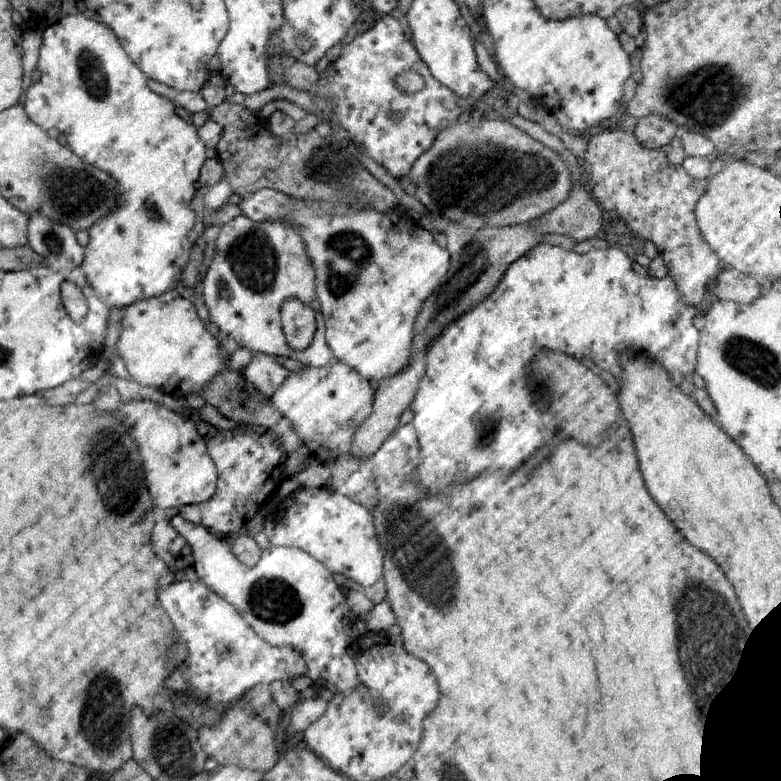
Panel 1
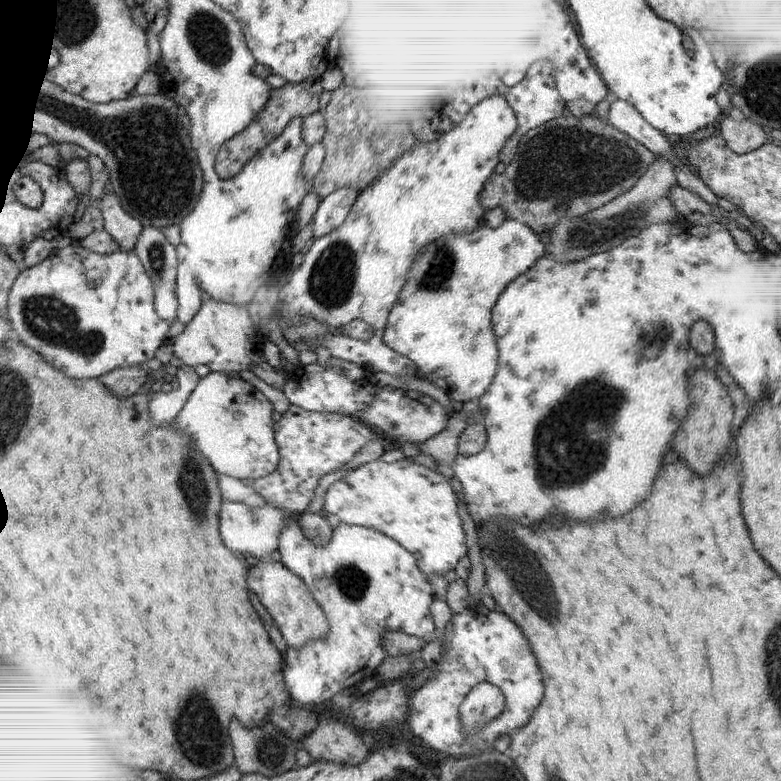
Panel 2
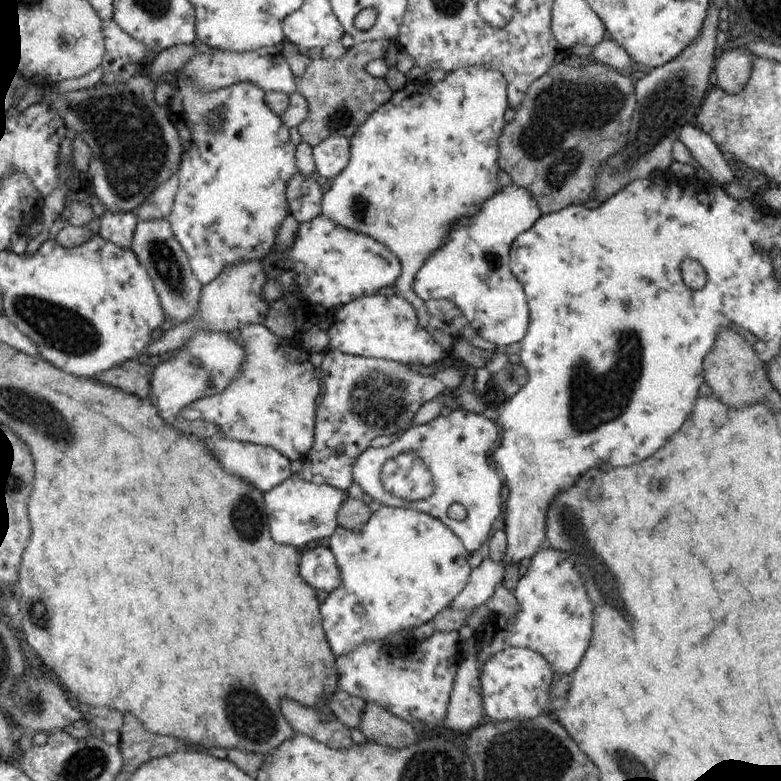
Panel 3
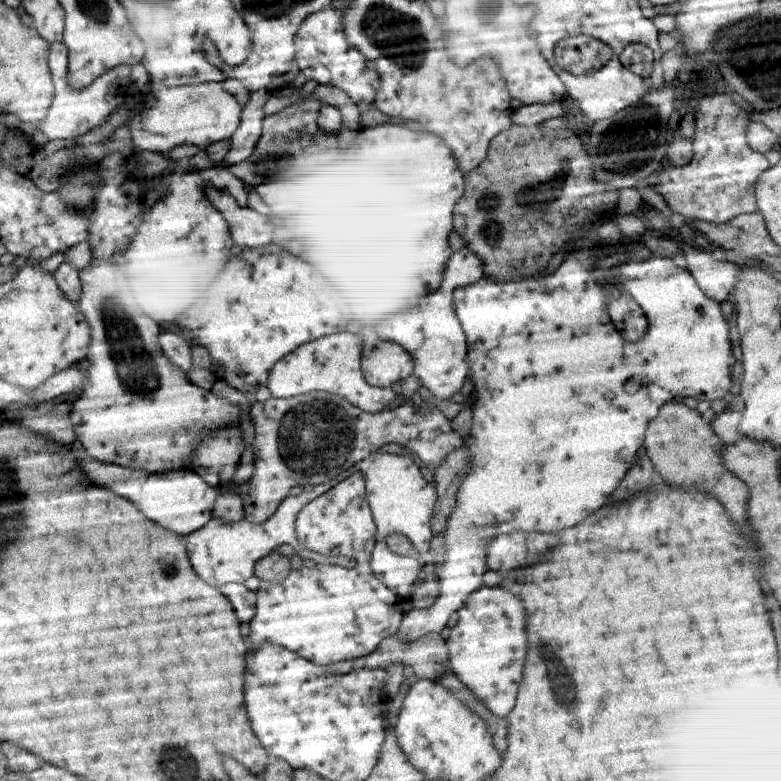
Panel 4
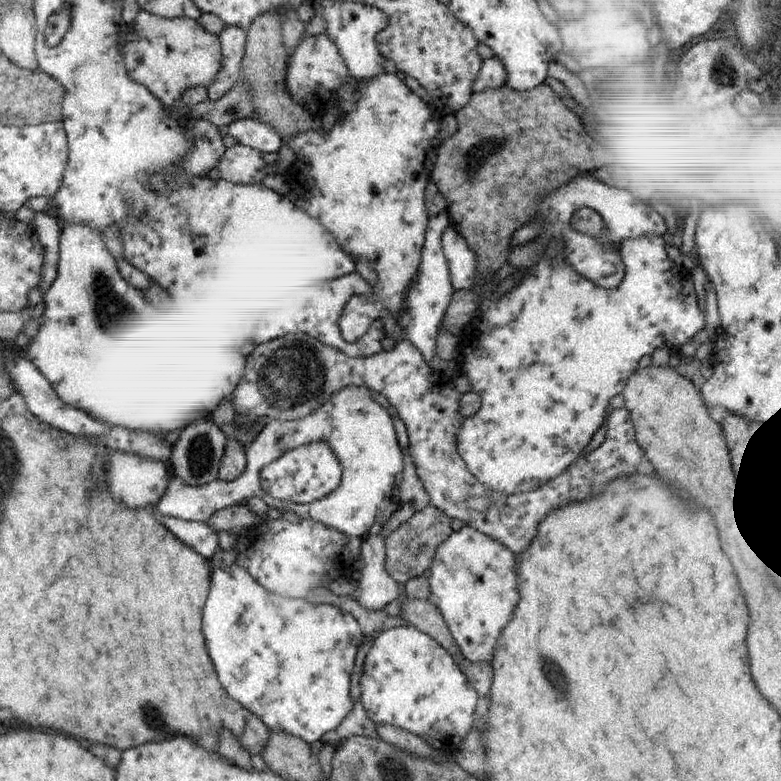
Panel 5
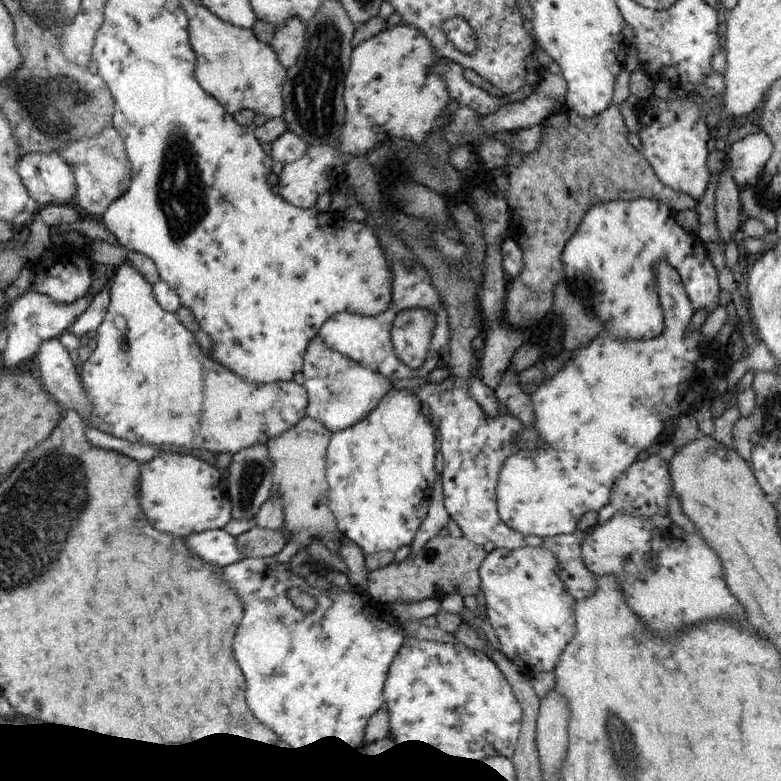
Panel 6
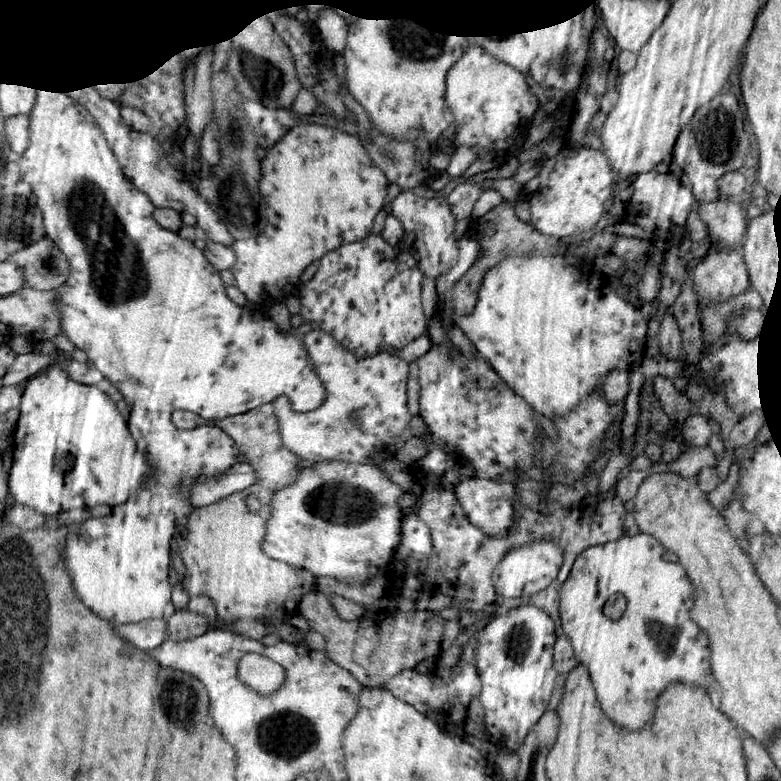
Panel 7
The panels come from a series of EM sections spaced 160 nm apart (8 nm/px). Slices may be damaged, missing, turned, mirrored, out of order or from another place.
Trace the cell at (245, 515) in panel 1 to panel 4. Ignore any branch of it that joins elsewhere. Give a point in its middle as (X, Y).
(308, 440)

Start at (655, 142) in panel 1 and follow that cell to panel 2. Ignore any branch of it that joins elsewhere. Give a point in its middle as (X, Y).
(742, 136)

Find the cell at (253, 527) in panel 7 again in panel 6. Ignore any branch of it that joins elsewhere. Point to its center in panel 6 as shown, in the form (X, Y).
(299, 458)

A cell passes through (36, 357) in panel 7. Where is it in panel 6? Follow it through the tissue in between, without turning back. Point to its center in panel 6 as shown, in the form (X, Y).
(36, 317)

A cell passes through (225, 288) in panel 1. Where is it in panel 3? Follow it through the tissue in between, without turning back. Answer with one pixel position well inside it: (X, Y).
(422, 161)

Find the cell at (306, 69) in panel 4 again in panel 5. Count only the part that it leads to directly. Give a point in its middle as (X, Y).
(354, 27)

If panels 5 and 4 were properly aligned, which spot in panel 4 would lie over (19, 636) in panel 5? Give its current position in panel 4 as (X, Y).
(50, 701)

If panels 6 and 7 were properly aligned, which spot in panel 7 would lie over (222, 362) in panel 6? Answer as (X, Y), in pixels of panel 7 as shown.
(157, 431)

